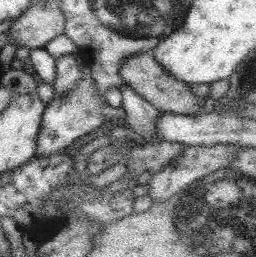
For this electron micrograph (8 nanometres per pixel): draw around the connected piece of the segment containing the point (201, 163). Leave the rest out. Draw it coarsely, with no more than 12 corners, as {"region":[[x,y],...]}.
{"region":[[182,145],[145,185],[155,203],[227,168],[237,145]]}

